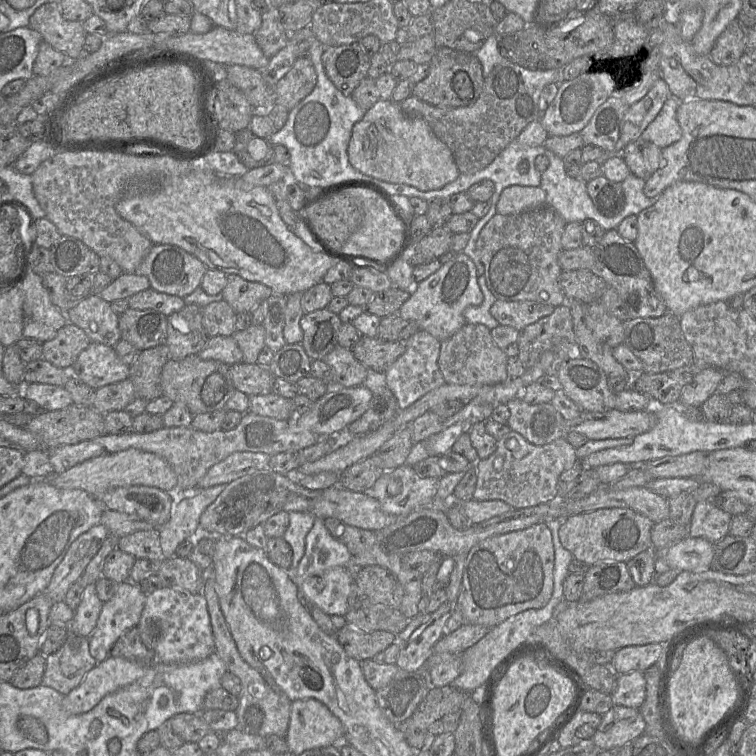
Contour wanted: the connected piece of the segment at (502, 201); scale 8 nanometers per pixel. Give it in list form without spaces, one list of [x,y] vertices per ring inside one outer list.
[[[509,186],[505,188],[497,202],[500,215],[518,215],[547,206],[547,196],[540,187]]]

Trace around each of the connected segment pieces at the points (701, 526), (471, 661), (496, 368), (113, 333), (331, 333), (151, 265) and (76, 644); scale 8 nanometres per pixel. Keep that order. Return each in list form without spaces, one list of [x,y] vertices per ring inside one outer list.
[[[711,500],[697,502],[688,527],[688,536],[716,543],[729,535],[732,515],[719,509]]]
[[[562,520],[547,521],[546,526],[552,532],[553,546],[555,551],[554,575],[553,575],[553,592],[548,603],[539,609],[527,609],[516,615],[510,616],[500,624],[491,628],[489,632],[476,644],[462,653],[462,671],[454,679],[450,686],[464,692],[472,692],[476,688],[488,683],[495,668],[505,660],[509,654],[516,649],[521,643],[529,641],[530,634],[540,625],[548,622],[556,606],[563,600],[563,582],[568,572],[568,565],[574,559],[571,552],[563,547],[559,538],[559,529]]]
[[[465,324],[450,338],[440,343],[438,366],[447,384],[491,386],[507,381],[507,355],[495,344],[491,330],[482,324]]]
[[[99,295],[73,302],[65,313],[67,321],[82,329],[91,342],[114,348],[121,340],[119,315]]]
[[[326,308],[303,315],[300,321],[303,331],[301,345],[311,360],[322,360],[338,346],[341,325],[338,315]]]
[[[153,245],[137,274],[147,277],[150,289],[184,298],[200,287],[208,268],[196,257],[173,245]]]
[[[68,630],[62,647],[56,653],[46,656],[41,685],[66,695],[80,685],[97,663],[89,652],[89,638]]]

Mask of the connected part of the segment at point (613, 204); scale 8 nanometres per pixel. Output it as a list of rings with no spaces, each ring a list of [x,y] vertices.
[[[601,175],[586,183],[587,192],[597,209],[605,216],[620,213],[625,205],[621,183],[615,183]]]

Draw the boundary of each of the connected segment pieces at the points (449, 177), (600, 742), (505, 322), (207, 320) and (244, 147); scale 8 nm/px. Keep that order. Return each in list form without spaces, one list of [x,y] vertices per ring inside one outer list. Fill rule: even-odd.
[[[379,99],[353,126],[347,154],[350,164],[359,172],[384,182],[406,184],[420,191],[440,189],[460,175],[452,152],[426,121],[406,115],[391,99]]]
[[[613,705],[606,713],[592,740],[603,750],[620,748],[645,732],[645,720],[638,708]]]
[[[496,300],[490,308],[491,315],[503,326],[523,330],[543,317],[549,316],[555,307],[532,301]]]
[[[224,300],[212,302],[203,309],[203,328],[206,335],[233,336],[236,332],[236,313]]]
[[[248,128],[236,134],[233,152],[249,170],[274,163],[274,146],[255,136]]]

